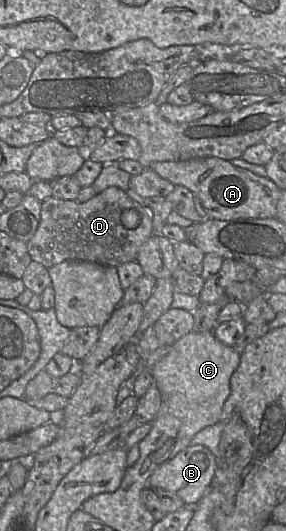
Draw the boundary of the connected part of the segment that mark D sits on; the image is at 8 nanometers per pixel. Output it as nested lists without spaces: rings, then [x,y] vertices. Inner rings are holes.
[[[111,186],[84,203],[53,196],[42,201],[40,222],[34,236],[27,242],[27,248],[31,259],[46,268],[66,260],[117,267],[136,261],[142,245],[152,234],[152,210],[134,201],[127,192]],[[126,209],[135,209],[141,215],[141,222],[134,229],[125,228],[121,222],[121,214]]]

